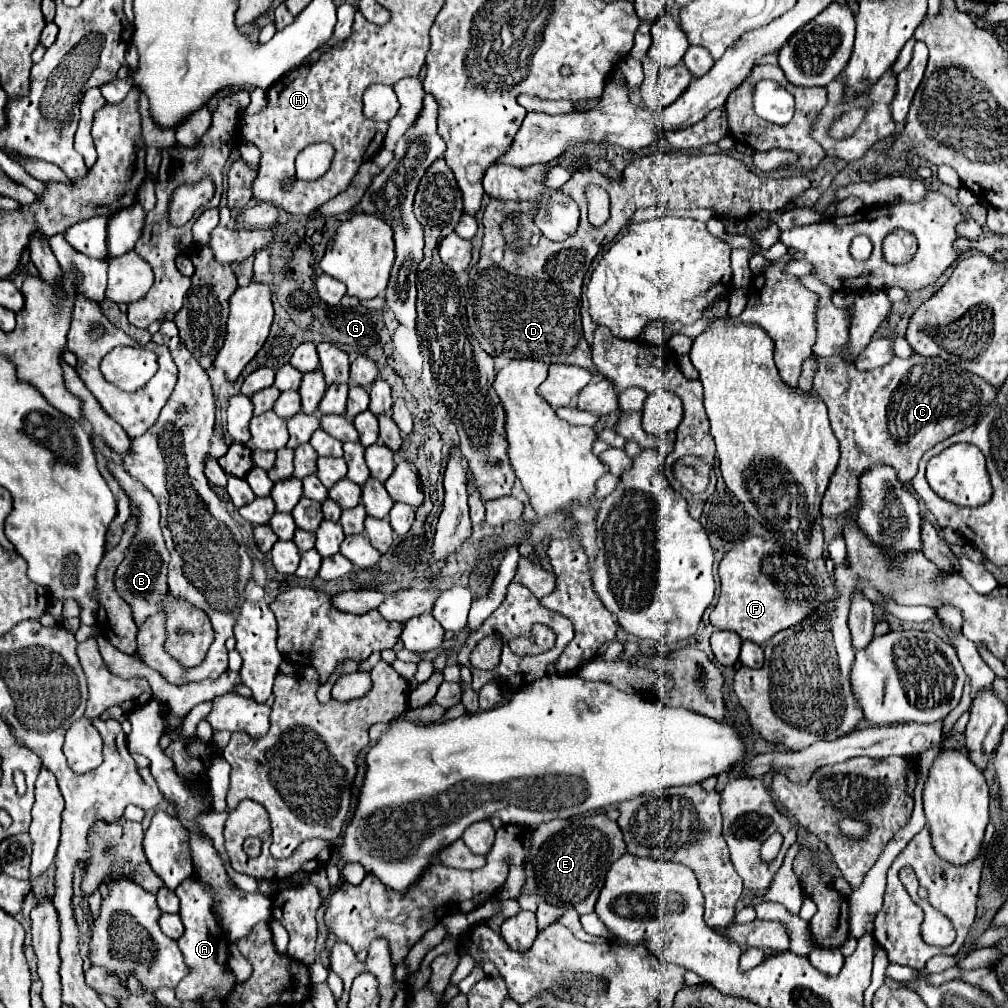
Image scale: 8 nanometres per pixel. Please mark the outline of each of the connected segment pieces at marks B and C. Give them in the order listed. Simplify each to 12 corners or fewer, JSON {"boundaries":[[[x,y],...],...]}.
{"boundaries":[[[111,460],[107,470],[131,496],[139,532],[115,572],[117,592],[137,624],[159,612],[167,592],[169,550],[159,504]],[[919,354],[871,372],[817,358],[841,460],[821,514],[875,464],[909,484],[997,388]]]}

